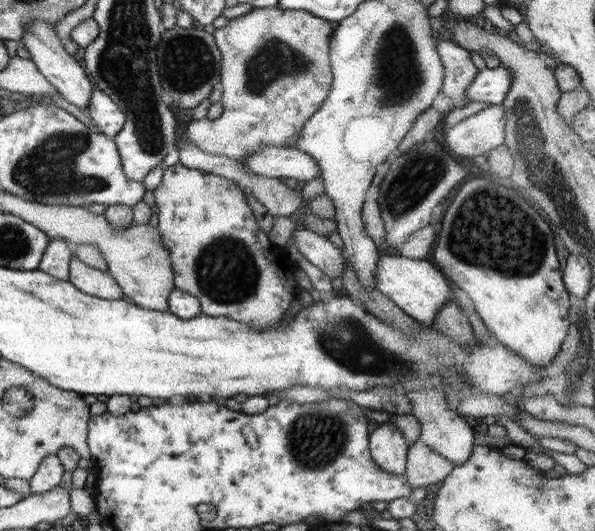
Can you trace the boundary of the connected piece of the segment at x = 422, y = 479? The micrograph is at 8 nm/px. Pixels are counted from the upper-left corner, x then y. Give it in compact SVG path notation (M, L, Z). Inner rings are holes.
M418 440L406 453L405 482L413 489L441 482L454 468L445 458L433 453Z

